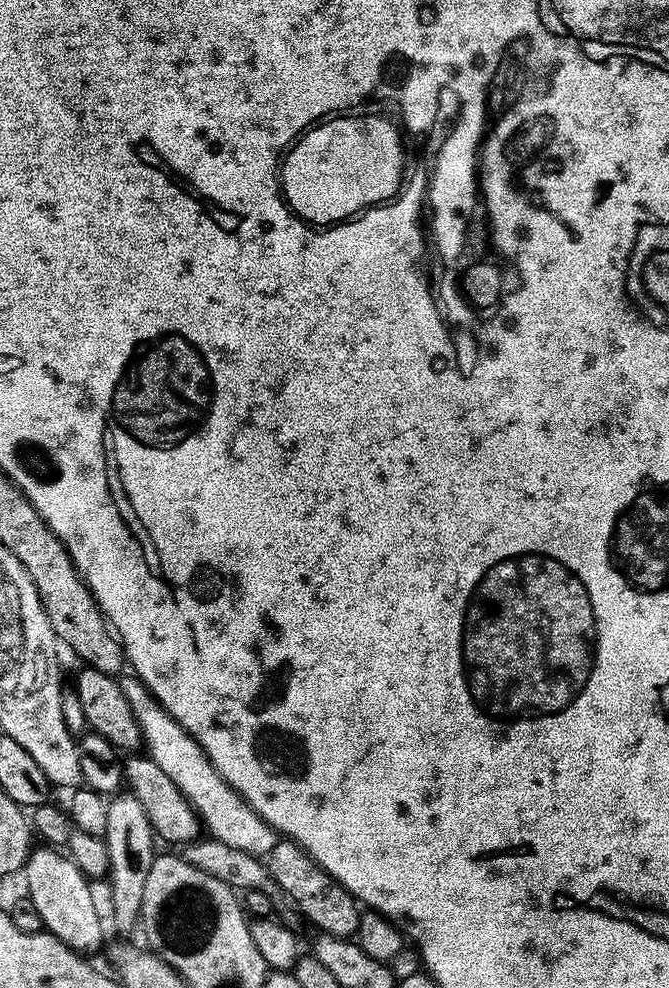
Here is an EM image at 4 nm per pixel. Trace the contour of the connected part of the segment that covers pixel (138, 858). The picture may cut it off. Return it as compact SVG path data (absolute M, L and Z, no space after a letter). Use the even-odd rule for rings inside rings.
M121 790L108 800L106 834L102 837L108 851L107 883L112 883L112 916L120 928L137 927L142 906L142 890L146 887L146 874L150 874L152 861L158 855L157 837L142 810L142 802L134 794Z

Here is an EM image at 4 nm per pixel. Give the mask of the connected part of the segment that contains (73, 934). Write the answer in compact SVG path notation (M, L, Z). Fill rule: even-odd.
M36 846L29 852L23 870L28 883L27 896L33 900L35 909L41 915L43 927L74 952L89 954L88 952L94 951L104 936L104 928L100 925L100 912L96 909L96 900L92 897L91 886L88 885L91 884L89 877L72 861L72 857L52 846Z

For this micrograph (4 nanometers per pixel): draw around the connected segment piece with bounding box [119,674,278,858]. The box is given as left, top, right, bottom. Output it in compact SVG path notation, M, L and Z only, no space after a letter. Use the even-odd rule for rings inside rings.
M127 675L119 677L120 689L140 727L143 751L167 774L170 782L174 782L174 786L182 790L189 806L199 816L203 831L211 839L226 842L226 846L246 850L246 854L251 856L267 857L268 852L274 850L278 833L224 781L218 770L214 770L202 746L194 742L194 738L185 728L174 722L172 715L156 701L147 686L136 675Z

